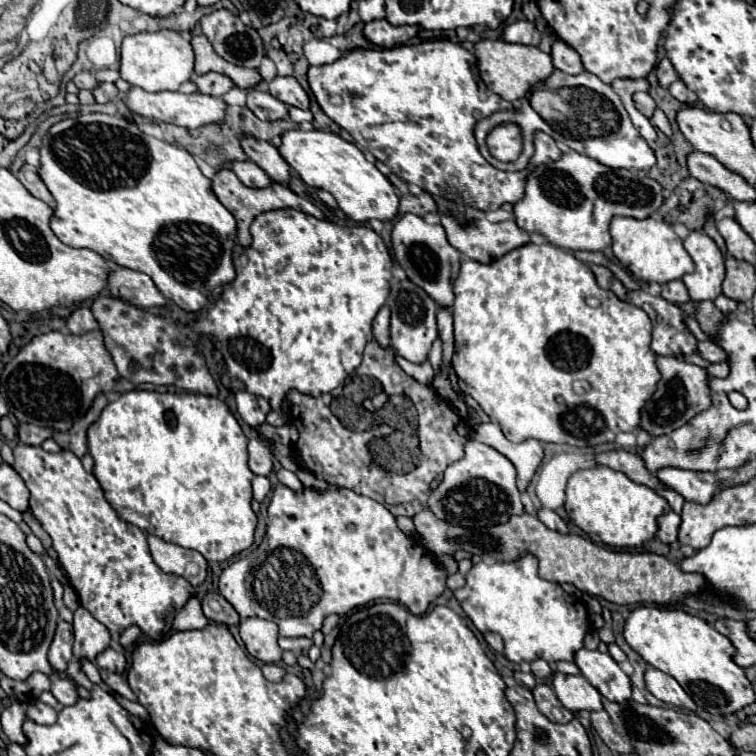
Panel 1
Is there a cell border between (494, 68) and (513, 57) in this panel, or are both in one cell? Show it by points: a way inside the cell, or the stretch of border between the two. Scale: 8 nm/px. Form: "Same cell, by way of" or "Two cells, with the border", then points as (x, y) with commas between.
Same cell, by way of (504, 62)

